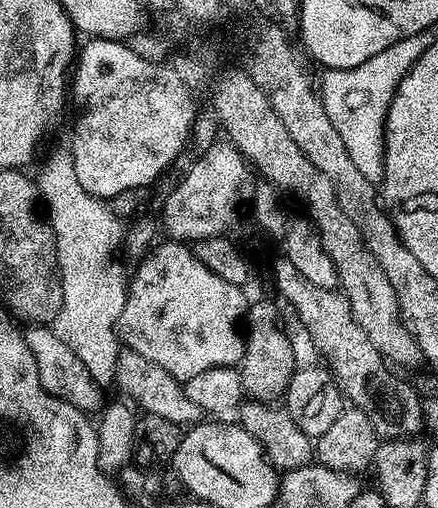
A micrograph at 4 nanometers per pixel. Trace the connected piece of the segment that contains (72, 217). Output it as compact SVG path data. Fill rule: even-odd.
M69 150L58 151L43 167L42 172L36 175L38 193L44 204L44 215L50 224L56 253L58 254L58 272L62 274L62 304L60 313L54 318L52 329L68 349L76 355L78 360L88 369L88 373L99 385L114 383L114 366L118 360L120 340L117 333L118 318L126 304L126 289L128 286L127 272L122 272L118 264L120 248L124 243L124 223L114 214L109 202L89 195L76 181L76 173L72 170L72 160Z

